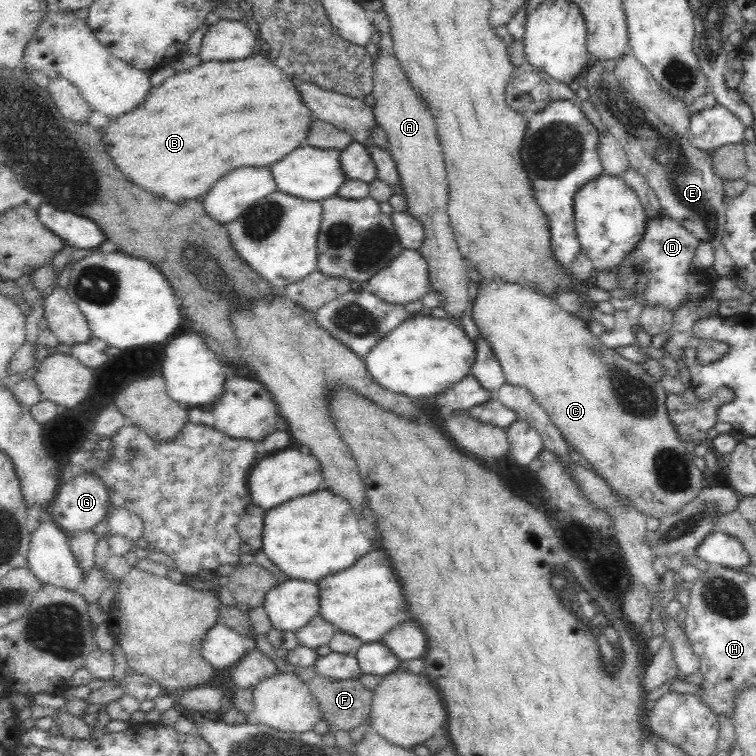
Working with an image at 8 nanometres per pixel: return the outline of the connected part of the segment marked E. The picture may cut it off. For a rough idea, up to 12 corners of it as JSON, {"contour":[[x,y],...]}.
{"contour":[[592,58],[592,103],[663,212],[712,244],[734,276],[722,243],[725,180]]}

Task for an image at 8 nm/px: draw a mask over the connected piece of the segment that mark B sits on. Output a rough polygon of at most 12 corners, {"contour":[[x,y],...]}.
{"contour":[[264,53],[175,72],[109,118],[128,181],[200,200],[313,119]]}

